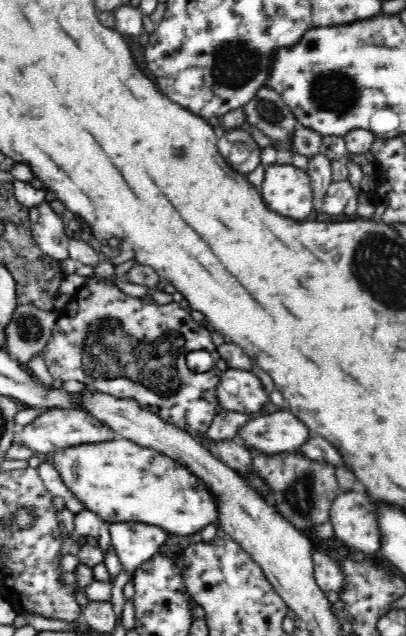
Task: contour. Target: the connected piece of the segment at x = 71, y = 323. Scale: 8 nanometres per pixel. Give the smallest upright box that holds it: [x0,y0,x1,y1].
[42,275,223,437]

